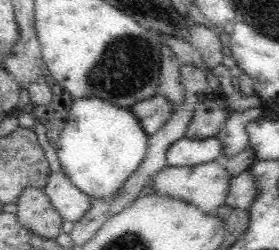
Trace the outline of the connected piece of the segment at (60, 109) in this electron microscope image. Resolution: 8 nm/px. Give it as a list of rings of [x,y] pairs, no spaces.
[[[47,74],[45,81],[53,91],[53,102],[49,106],[36,109],[38,114],[36,122],[45,127],[48,140],[55,144],[66,125],[73,99],[62,86],[54,83],[49,74]]]

